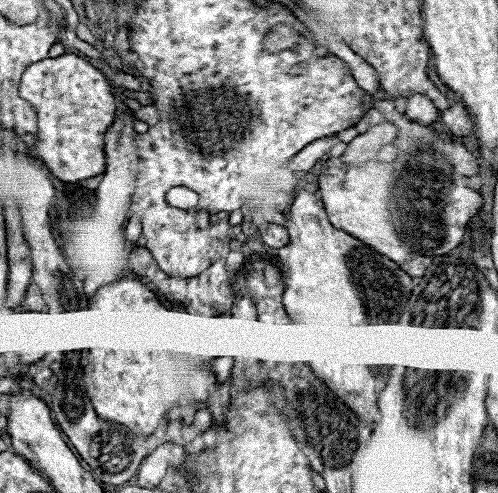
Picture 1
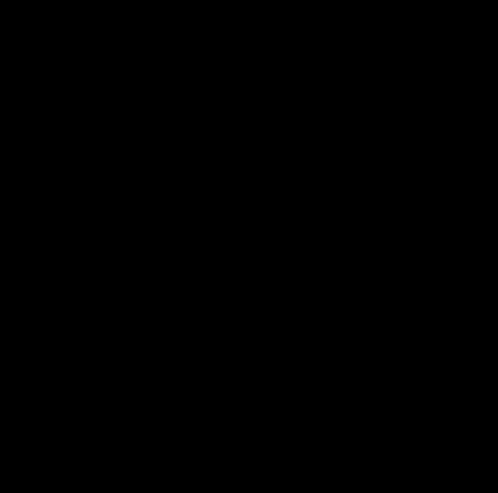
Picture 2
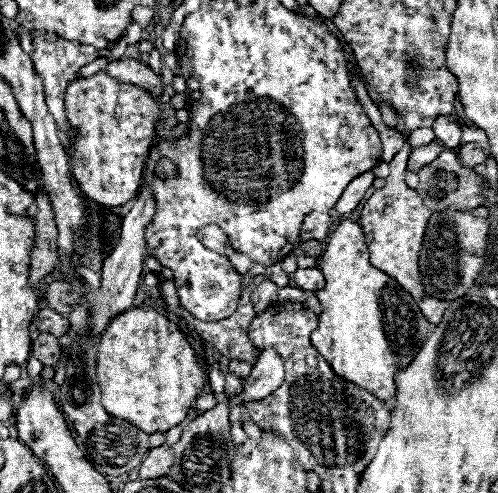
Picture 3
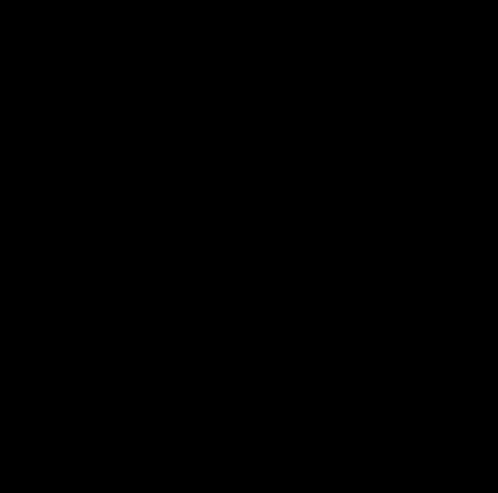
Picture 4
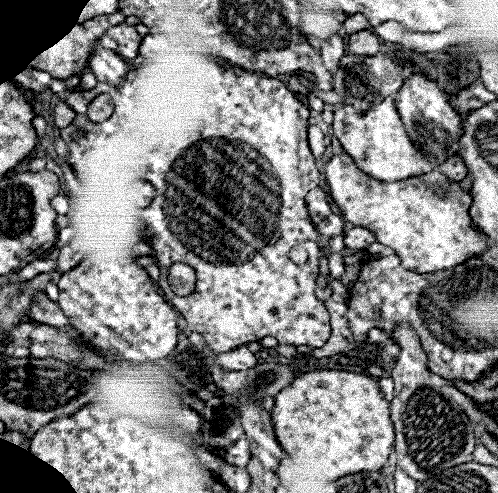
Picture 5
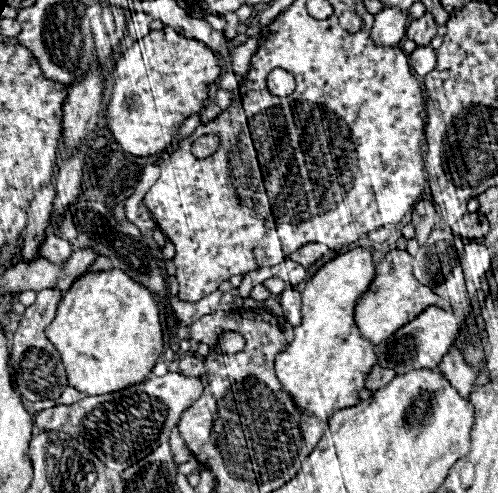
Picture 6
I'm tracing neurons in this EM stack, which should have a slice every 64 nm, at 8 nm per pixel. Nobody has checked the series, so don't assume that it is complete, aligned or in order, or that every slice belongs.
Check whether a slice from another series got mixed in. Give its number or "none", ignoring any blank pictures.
none

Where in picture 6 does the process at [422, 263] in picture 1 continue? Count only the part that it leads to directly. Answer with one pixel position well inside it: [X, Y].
[378, 376]

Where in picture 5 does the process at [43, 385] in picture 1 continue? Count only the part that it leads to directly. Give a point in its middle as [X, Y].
[236, 478]

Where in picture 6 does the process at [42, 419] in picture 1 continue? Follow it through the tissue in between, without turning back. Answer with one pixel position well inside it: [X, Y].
[5, 435]

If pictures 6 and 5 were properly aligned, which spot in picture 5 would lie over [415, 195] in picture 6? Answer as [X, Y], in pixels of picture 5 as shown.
[285, 90]

